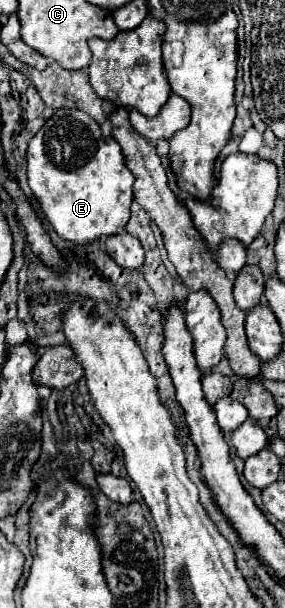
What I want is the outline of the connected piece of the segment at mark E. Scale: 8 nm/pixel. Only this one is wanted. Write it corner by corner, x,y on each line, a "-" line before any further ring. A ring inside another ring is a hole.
58,109
42,129
34,135
34,139
28,143
28,185
32,193
36,195
46,219
54,227
54,231
74,243
74,245
86,245
96,239
110,237
124,233
126,223
130,219
130,203
132,203
132,183
134,175
126,167
122,149
116,139
104,137
100,131
100,125
92,121
86,113
78,109

